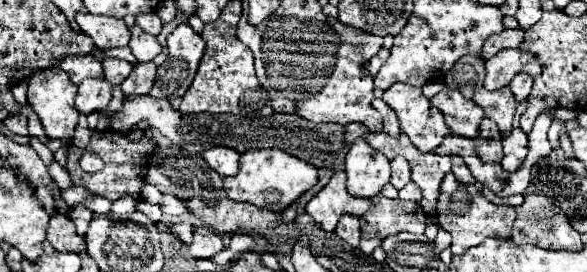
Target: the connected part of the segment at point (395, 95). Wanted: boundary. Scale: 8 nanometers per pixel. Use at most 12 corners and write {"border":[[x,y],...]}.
{"border":[[395,83],[383,101],[423,153],[451,133],[419,87]]}

